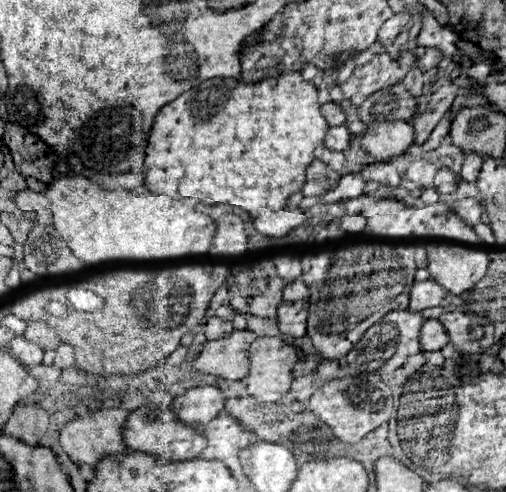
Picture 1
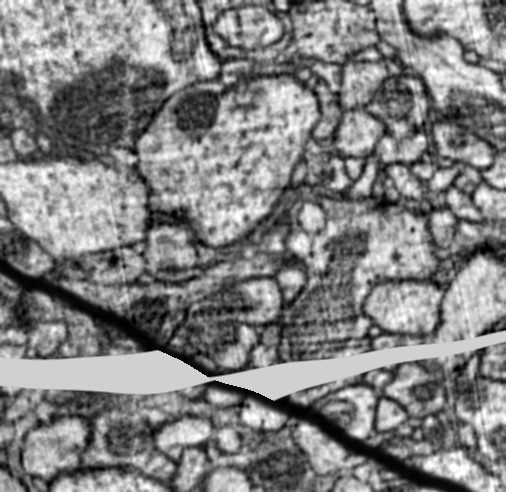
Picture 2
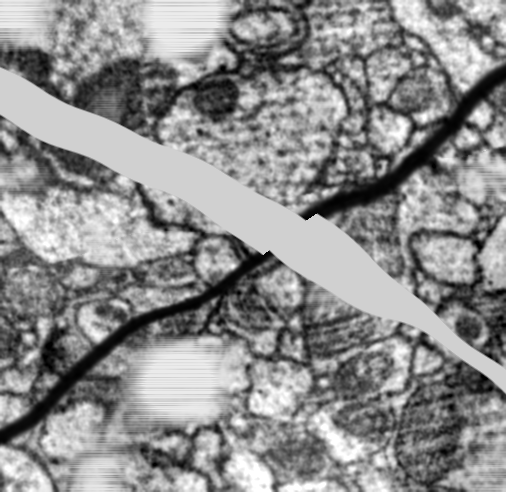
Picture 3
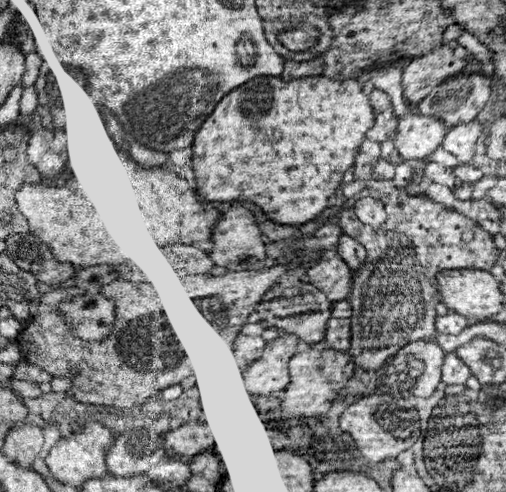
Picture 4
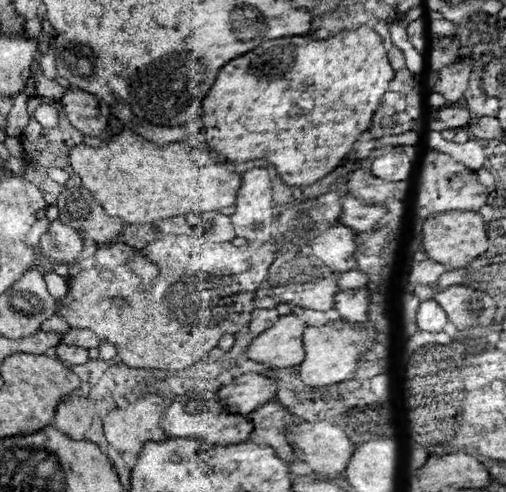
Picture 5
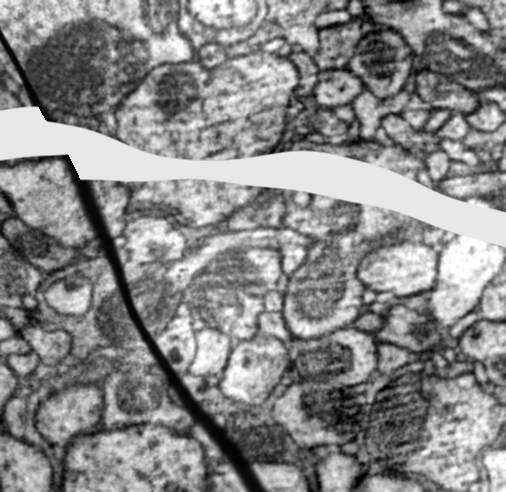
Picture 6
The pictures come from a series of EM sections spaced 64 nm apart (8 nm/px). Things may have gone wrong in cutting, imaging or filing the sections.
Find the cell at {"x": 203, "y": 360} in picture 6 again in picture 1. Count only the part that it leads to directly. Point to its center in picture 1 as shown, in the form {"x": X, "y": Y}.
{"x": 228, "y": 359}

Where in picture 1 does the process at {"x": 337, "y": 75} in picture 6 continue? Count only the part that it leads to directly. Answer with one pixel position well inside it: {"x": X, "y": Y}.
{"x": 387, "y": 141}

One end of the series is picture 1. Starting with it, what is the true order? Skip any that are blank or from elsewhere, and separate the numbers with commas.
1, 5, 4, 3, 2, 6

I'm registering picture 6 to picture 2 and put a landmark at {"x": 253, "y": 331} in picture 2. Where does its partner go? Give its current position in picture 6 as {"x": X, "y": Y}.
{"x": 254, "y": 297}

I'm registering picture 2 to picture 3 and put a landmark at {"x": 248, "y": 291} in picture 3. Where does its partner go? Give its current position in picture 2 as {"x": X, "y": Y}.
{"x": 218, "y": 304}

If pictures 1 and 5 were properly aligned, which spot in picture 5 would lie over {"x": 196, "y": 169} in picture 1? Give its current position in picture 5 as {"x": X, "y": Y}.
{"x": 257, "y": 122}

